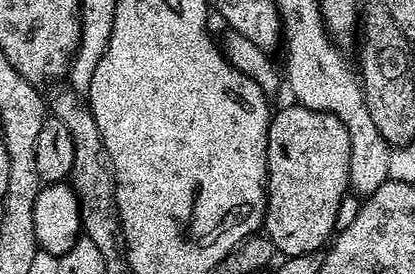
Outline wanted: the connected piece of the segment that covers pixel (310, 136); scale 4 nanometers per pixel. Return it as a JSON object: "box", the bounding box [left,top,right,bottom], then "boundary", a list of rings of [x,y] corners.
{"box":[265,104,350,258],"boundary":[[[289,104],[275,113],[268,128],[266,145],[266,216],[265,237],[272,240],[275,251],[286,258],[316,253],[331,241],[339,225],[338,213],[350,190],[350,141],[348,128],[326,110]]]}

